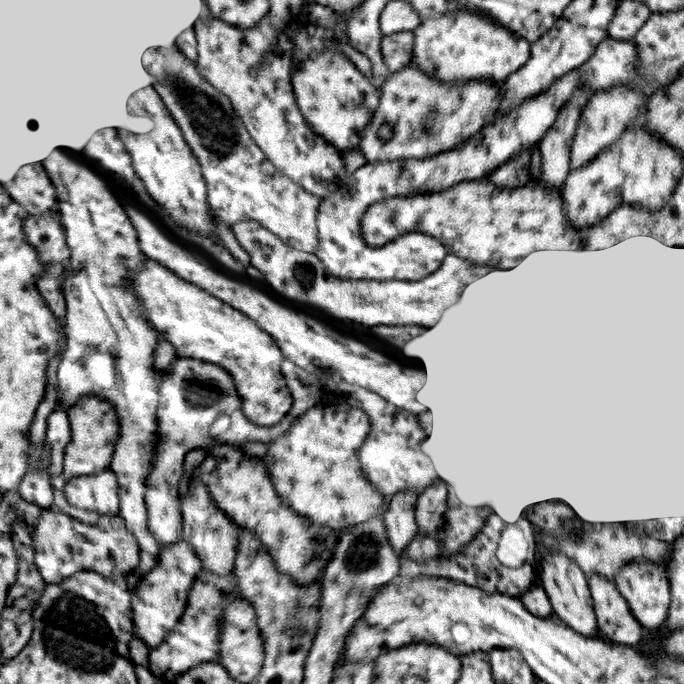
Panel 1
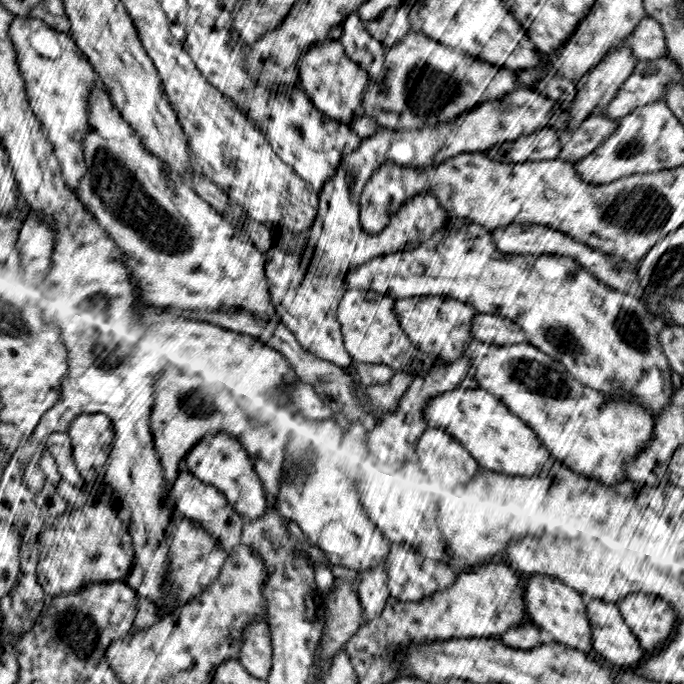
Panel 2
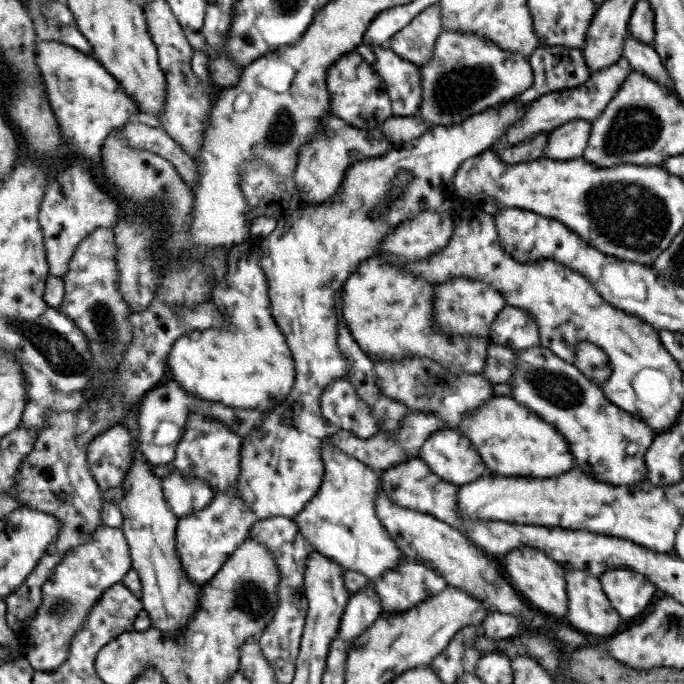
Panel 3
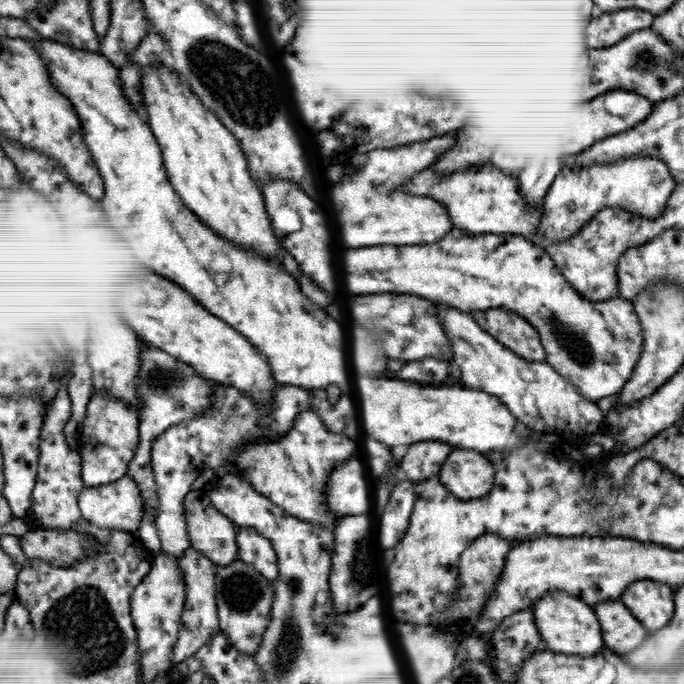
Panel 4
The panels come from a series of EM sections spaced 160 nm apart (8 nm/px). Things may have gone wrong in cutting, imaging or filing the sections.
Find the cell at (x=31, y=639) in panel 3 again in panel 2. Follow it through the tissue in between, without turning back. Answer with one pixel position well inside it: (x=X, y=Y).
(x=94, y=545)

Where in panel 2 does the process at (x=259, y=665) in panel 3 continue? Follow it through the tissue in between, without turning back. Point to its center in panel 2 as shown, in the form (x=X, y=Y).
(x=255, y=651)

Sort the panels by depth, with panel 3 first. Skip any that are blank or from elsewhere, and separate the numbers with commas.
3, 2, 1, 4

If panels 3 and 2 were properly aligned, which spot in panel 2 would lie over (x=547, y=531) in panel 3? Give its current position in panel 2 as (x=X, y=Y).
(x=555, y=544)

